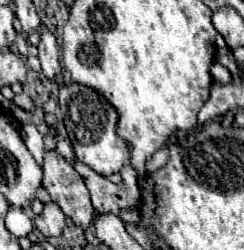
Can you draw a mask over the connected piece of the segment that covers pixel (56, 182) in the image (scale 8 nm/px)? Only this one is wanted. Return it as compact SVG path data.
M56 151L44 153L44 179L42 185L50 193L52 201L60 205L66 217L74 221L74 225L88 229L94 217L94 207L90 203L90 193L76 173L76 169Z

